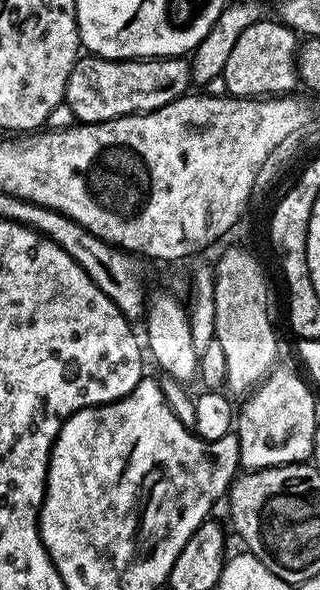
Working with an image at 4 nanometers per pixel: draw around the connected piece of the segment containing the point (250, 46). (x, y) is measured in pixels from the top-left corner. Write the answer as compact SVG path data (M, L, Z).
M261 18L254 22L254 26L246 26L246 30L238 34L238 42L234 42L230 58L226 58L222 77L223 91L230 96L245 98L267 98L291 93L295 89L292 87L298 84L297 55L297 33L279 19Z

